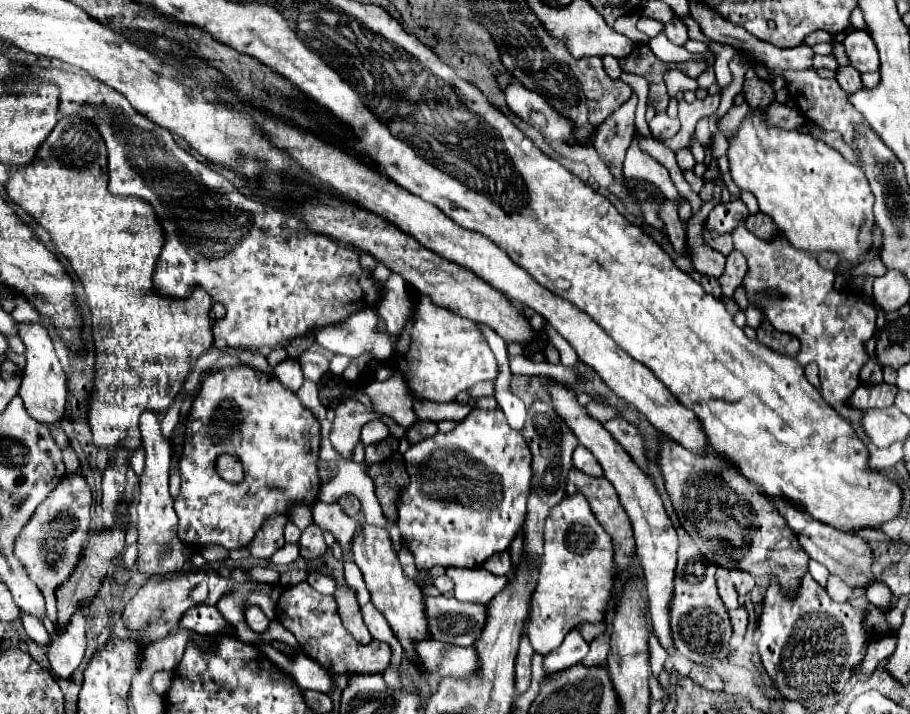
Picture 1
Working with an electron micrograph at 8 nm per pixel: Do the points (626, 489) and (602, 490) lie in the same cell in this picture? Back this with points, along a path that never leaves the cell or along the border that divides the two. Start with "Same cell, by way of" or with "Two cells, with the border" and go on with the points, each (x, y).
Two cells, with the border (604, 476), (605, 479), (608, 479), (613, 484), (614, 490), (616, 490), (619, 496), (619, 501), (629, 516), (636, 543), (634, 555), (636, 563)

